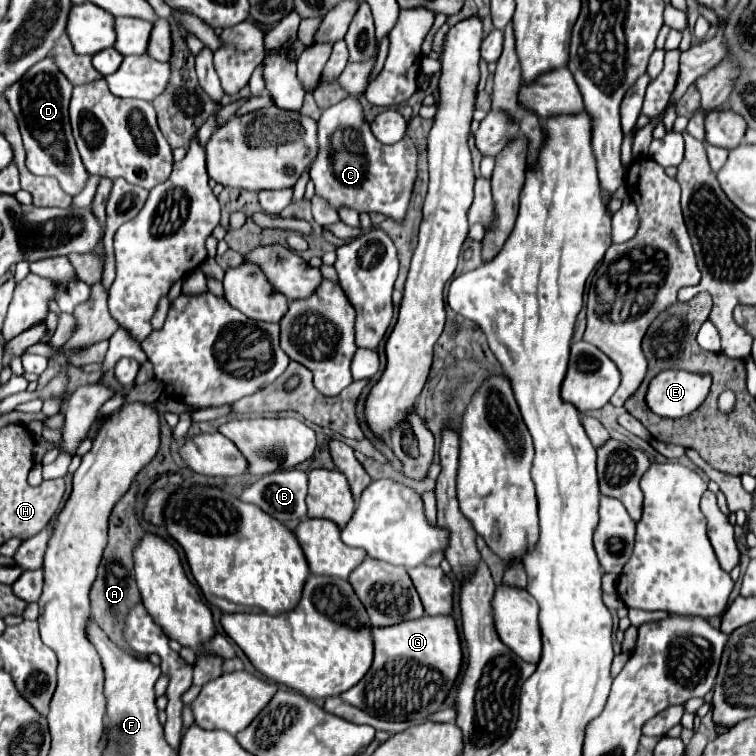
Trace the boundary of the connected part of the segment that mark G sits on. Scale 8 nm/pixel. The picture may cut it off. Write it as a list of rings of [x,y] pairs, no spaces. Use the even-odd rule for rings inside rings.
[[[423,616],[371,630],[375,658],[369,672],[339,698],[381,720],[421,720],[443,706],[461,668],[461,642],[451,616]]]

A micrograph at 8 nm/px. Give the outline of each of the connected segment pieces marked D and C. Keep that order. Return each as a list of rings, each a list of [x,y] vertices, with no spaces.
[[[45,58],[37,64],[33,64],[21,80],[17,80],[13,86],[5,90],[5,98],[11,104],[11,110],[15,112],[23,136],[23,144],[27,150],[27,168],[33,174],[41,176],[57,176],[61,188],[77,196],[87,182],[87,170],[83,168],[83,162],[79,158],[71,124],[69,124],[69,100],[71,100],[73,86],[69,80],[55,68],[53,60]]]
[[[375,58],[369,60],[369,64],[347,64],[343,74],[339,76],[339,84],[349,92],[349,98],[323,110],[323,114],[317,122],[319,152],[311,166],[311,180],[315,182],[317,194],[327,198],[335,210],[339,210],[341,206],[349,206],[349,208],[355,208],[357,212],[381,212],[387,218],[401,224],[401,220],[405,220],[405,212],[407,212],[407,206],[409,206],[409,200],[413,194],[413,186],[417,180],[417,148],[409,136],[405,136],[401,142],[397,142],[393,146],[385,146],[385,144],[377,142],[377,138],[371,134],[371,128],[363,116],[357,96],[365,92],[367,76],[369,76],[373,64],[375,64]]]

